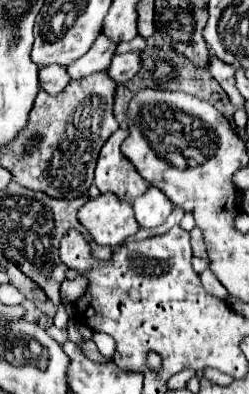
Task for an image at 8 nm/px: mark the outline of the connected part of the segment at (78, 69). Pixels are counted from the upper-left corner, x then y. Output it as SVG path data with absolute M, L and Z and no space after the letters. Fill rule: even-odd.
M99 35L99 39L93 43L93 47L83 57L79 57L75 63L71 63L67 67L71 79L87 77L93 71L105 71L115 55L115 49L117 49L115 41L111 41L107 35Z

